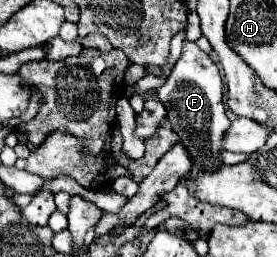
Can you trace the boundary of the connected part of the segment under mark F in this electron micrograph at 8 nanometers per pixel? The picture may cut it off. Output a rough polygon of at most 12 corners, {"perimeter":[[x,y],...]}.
{"perimeter":[[194,42],[156,90],[200,172],[224,166],[218,66]]}

